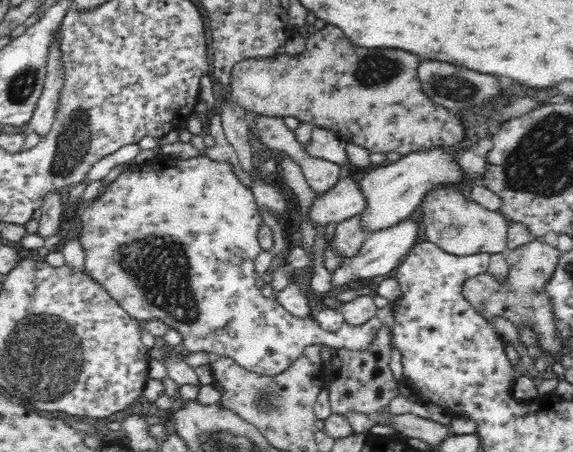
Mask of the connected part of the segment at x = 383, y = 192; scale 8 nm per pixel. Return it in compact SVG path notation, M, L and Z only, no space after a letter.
M440 149L428 152L412 152L402 155L400 160L366 172L358 182L356 191L360 191L364 199L364 208L358 212L360 228L367 236L375 235L376 232L386 232L396 228L398 224L413 217L420 204L420 198L436 185L444 182L457 182L463 172L452 160L452 157Z

